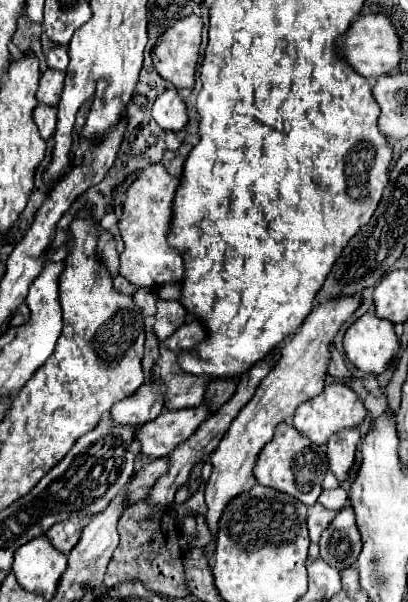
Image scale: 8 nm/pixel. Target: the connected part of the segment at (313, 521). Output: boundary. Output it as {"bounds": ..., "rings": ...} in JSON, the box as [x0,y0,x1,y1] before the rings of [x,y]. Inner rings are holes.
{"bounds":[307,502,337,542],"rings":[[[317,502],[315,506],[309,508],[309,514],[307,514],[307,526],[309,526],[311,542],[319,542],[321,532],[329,526],[329,522],[333,520],[335,514],[337,514],[335,510],[327,510],[327,508],[323,508],[319,502]]]}

